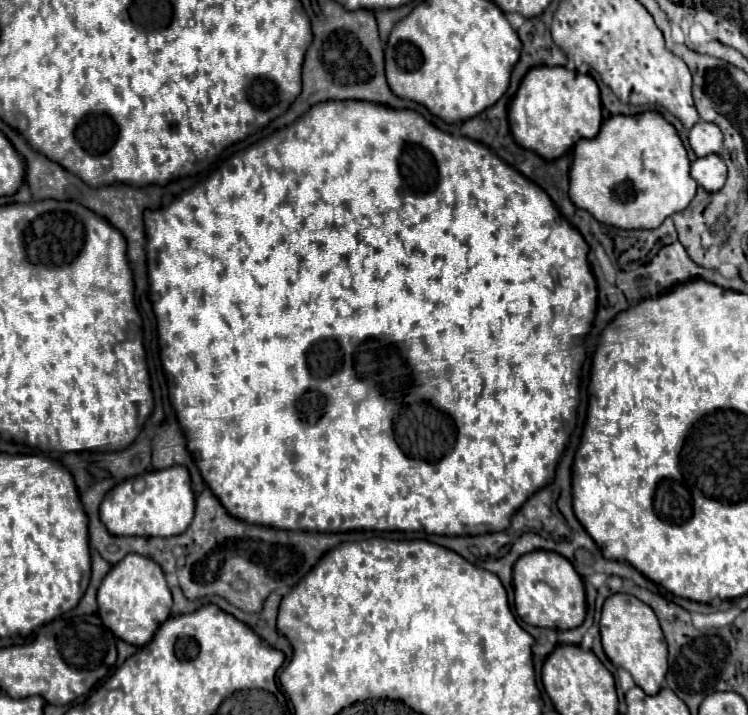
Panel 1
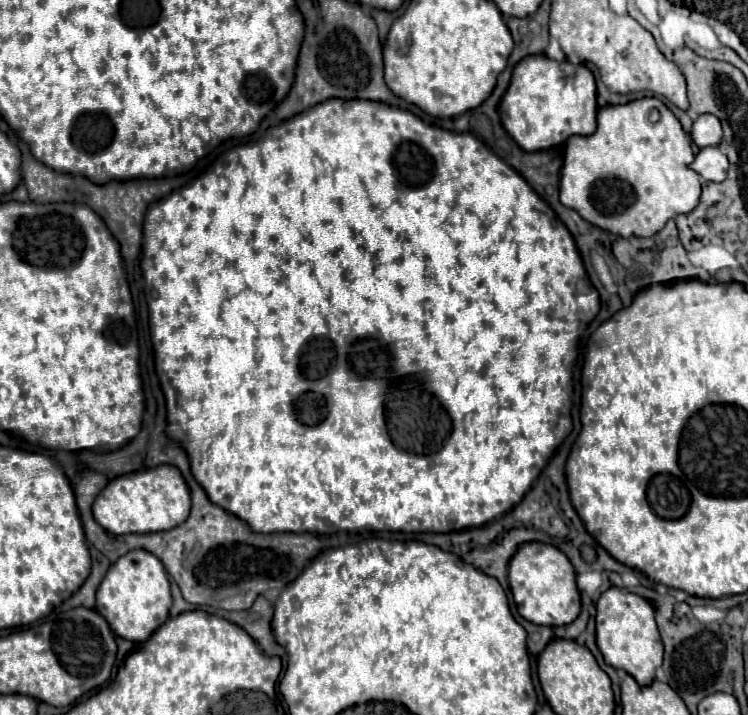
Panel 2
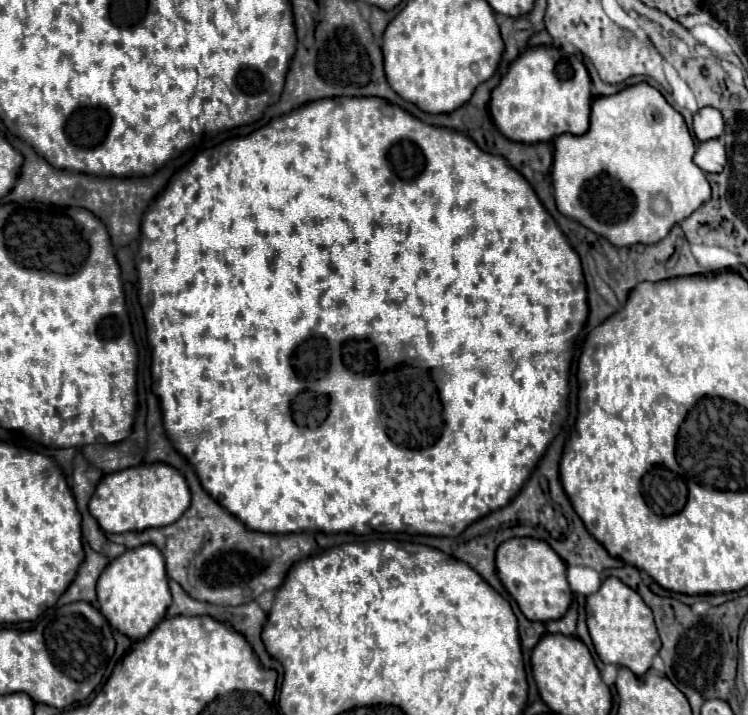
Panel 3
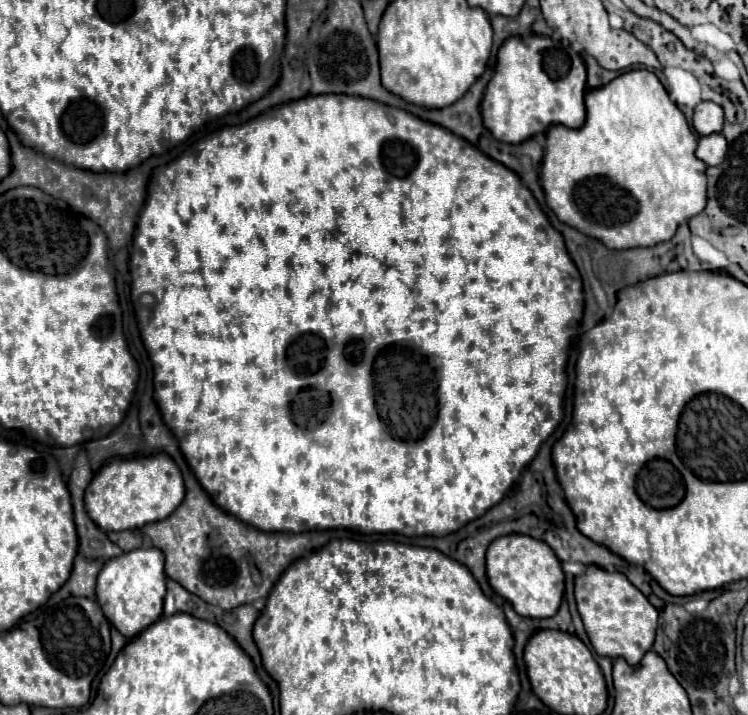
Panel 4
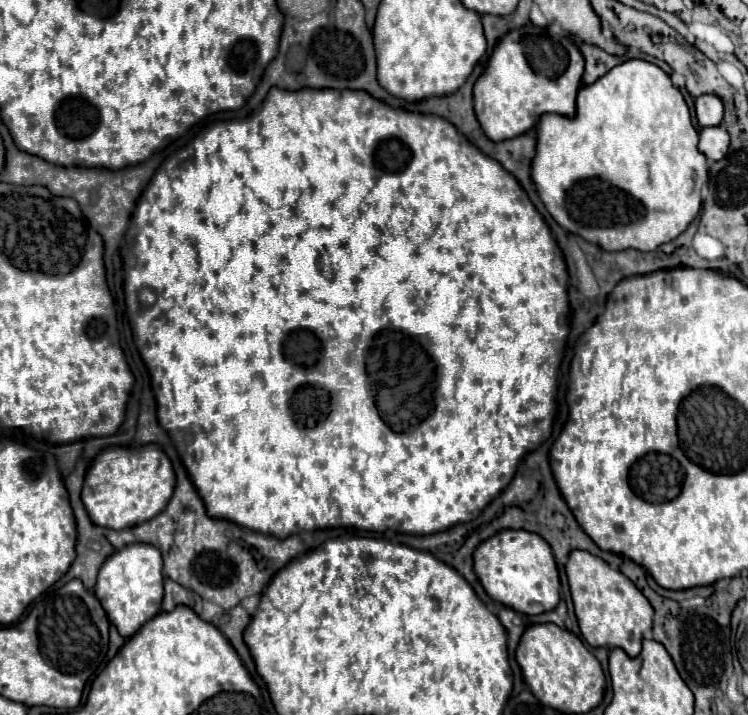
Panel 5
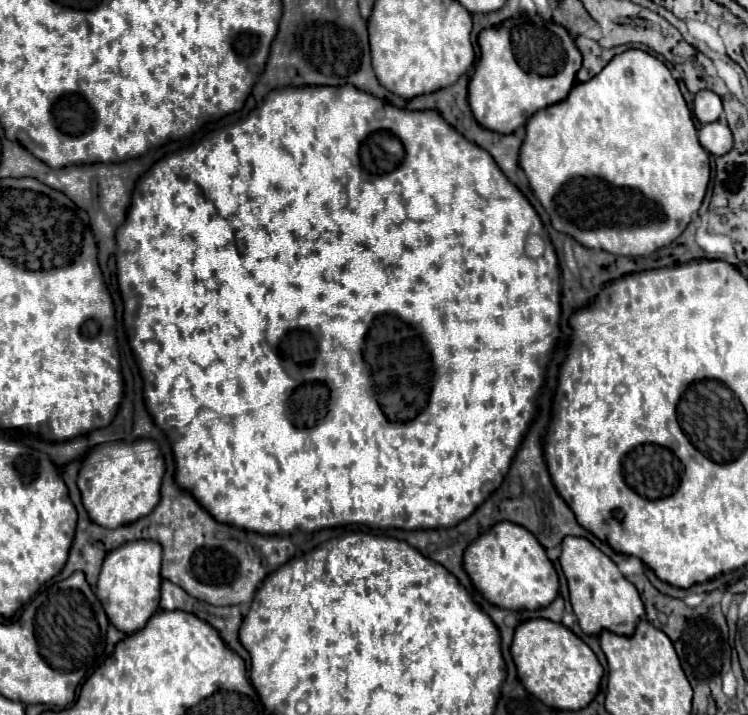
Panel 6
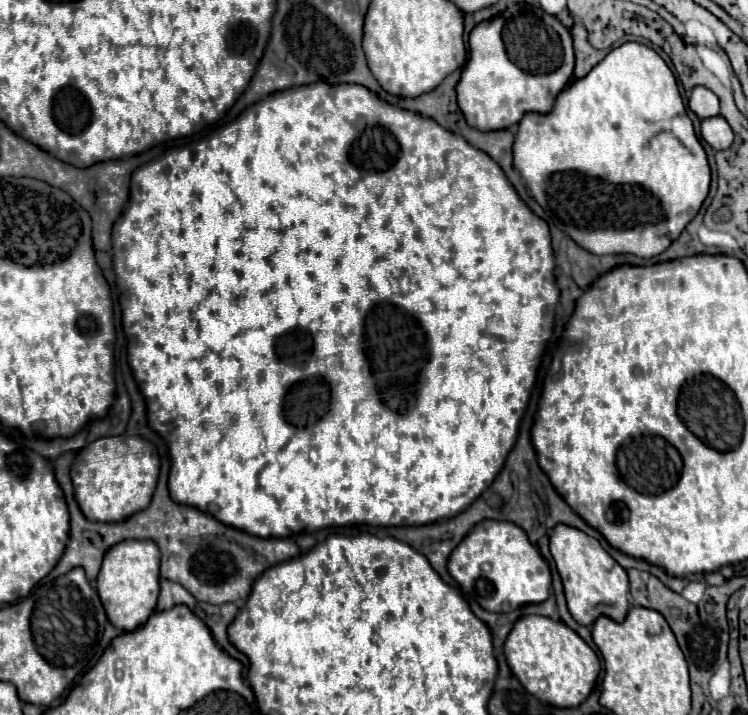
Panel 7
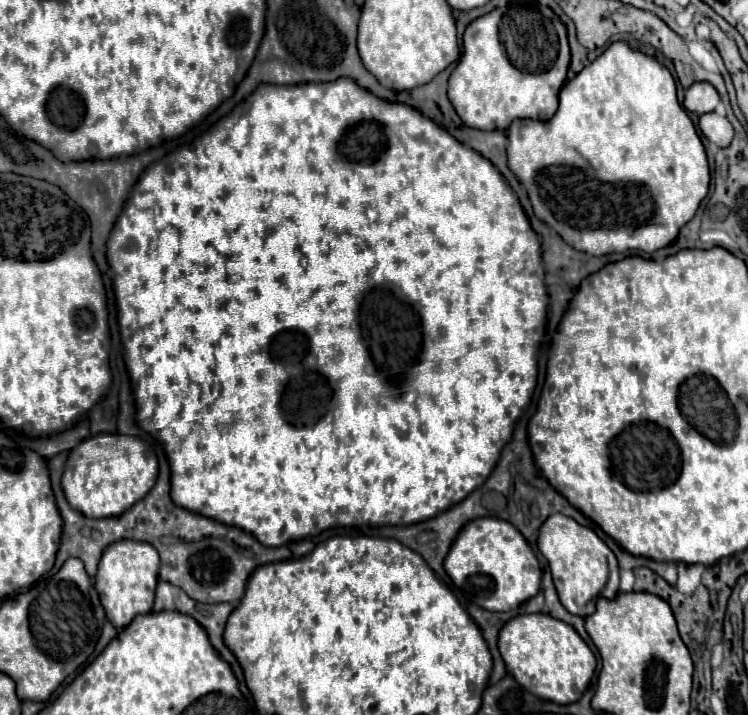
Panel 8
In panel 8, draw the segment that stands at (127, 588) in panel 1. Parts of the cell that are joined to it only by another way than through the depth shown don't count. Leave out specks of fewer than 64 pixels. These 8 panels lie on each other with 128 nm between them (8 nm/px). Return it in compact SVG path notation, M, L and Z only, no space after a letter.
M120 540L104 550L102 560L98 564L94 588L100 594L106 618L114 624L116 630L126 628L134 620L134 616L148 614L152 610L154 592L158 584L158 568L160 568L160 556L156 548L152 548L152 544L148 542Z

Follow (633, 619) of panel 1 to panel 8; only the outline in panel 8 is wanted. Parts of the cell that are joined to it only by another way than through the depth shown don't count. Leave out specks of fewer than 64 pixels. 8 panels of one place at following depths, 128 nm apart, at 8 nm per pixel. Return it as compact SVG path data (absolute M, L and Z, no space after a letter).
M562 514L550 516L540 528L538 548L550 564L560 602L570 614L586 618L594 614L600 596L614 598L620 592L620 568L616 556L590 528L580 526L576 520Z

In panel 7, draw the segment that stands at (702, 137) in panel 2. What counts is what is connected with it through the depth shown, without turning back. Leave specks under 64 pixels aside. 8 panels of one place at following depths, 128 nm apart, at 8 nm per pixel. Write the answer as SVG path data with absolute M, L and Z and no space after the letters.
M696 86L692 90L688 106L700 120L706 120L706 118L712 118L712 116L720 114L720 100L718 100L718 96L712 90L704 88L704 86Z

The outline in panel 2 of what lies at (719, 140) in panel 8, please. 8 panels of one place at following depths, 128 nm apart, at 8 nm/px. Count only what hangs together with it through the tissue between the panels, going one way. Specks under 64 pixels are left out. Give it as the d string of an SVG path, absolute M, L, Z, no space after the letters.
M716 146L702 148L694 158L694 162L690 164L690 168L708 182L722 182L728 170L728 158Z

